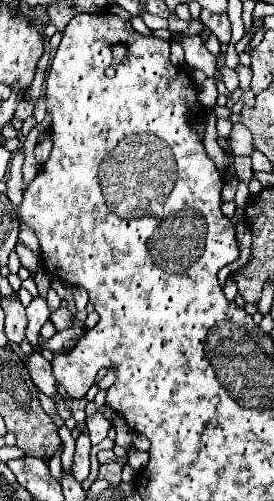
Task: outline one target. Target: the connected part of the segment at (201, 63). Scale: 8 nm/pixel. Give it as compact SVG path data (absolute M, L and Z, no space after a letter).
M180 32L172 34L173 40L182 41L185 62L194 70L202 70L207 77L212 77L216 71L216 56L211 54L203 45L201 35L193 37L180 37Z

